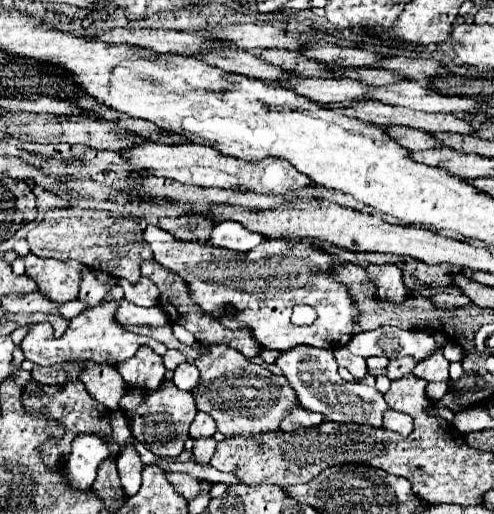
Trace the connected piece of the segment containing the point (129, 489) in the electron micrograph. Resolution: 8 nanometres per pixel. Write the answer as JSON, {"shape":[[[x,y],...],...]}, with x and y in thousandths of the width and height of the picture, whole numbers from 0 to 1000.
{"shape":[[[257,862],[253,870],[245,870],[237,885],[237,916],[241,916],[245,947],[253,963],[269,967],[285,947],[285,916],[289,916],[289,901],[269,862]]]}

